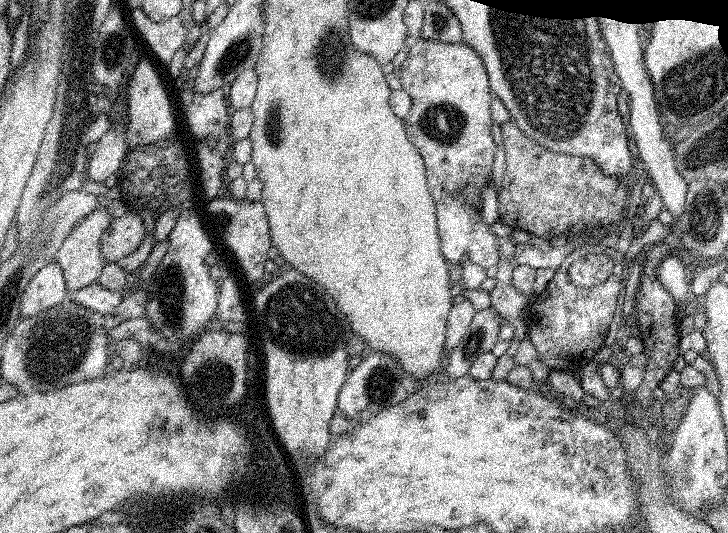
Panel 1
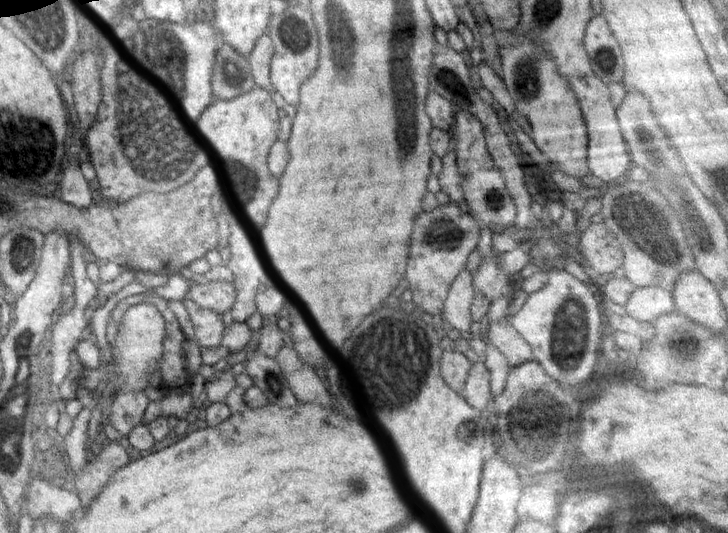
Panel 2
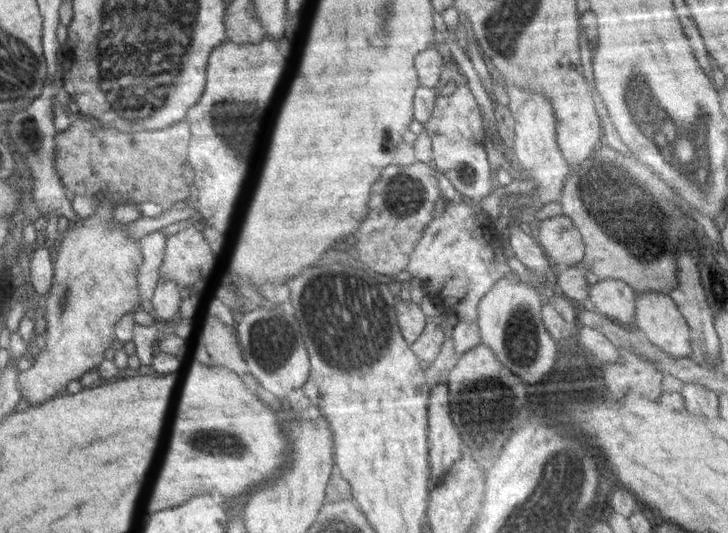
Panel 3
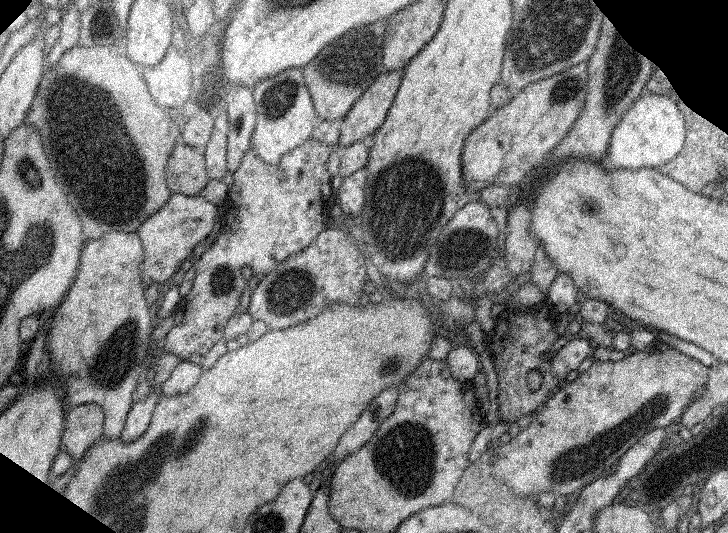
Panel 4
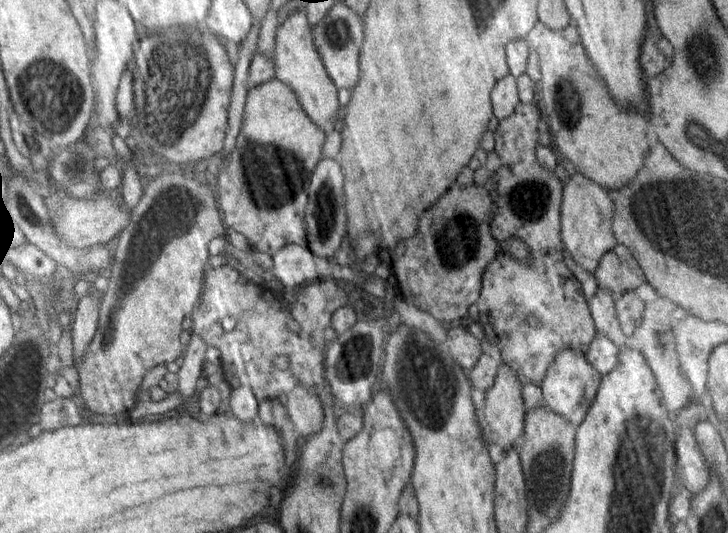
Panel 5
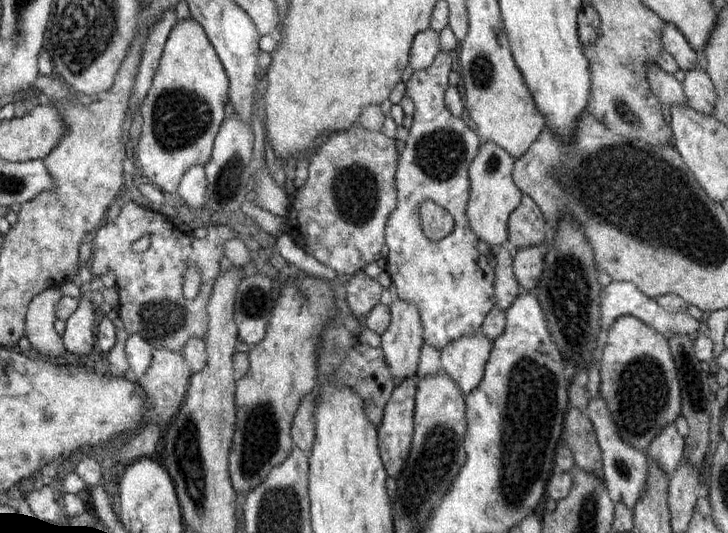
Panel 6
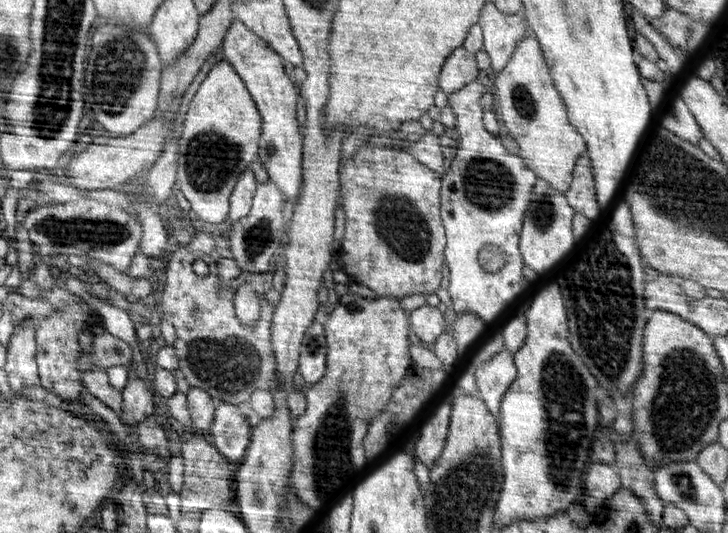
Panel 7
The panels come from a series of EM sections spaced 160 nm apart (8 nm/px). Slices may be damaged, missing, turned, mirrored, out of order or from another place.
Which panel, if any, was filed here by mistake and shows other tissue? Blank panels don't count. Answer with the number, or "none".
none

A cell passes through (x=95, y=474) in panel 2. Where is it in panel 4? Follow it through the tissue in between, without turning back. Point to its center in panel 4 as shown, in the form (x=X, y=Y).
(x=581, y=429)

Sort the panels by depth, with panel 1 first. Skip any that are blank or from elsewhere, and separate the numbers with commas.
1, 2, 3, 4, 5, 6, 7

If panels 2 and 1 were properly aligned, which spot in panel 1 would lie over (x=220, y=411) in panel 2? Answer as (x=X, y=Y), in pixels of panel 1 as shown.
(x=523, y=376)

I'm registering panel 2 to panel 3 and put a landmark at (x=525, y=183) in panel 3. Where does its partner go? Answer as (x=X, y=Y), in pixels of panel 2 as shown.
(x=551, y=206)

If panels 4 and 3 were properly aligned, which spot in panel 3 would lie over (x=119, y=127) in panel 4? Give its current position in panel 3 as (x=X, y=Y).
(x=638, y=240)

